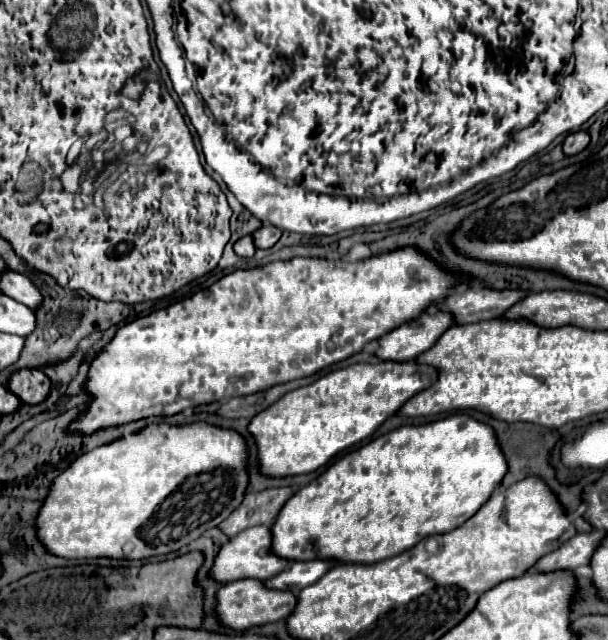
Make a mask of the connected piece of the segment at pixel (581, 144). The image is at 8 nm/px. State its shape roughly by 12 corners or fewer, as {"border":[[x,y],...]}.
{"border":[[589,133],[565,137],[563,153],[577,155],[589,145]]}

